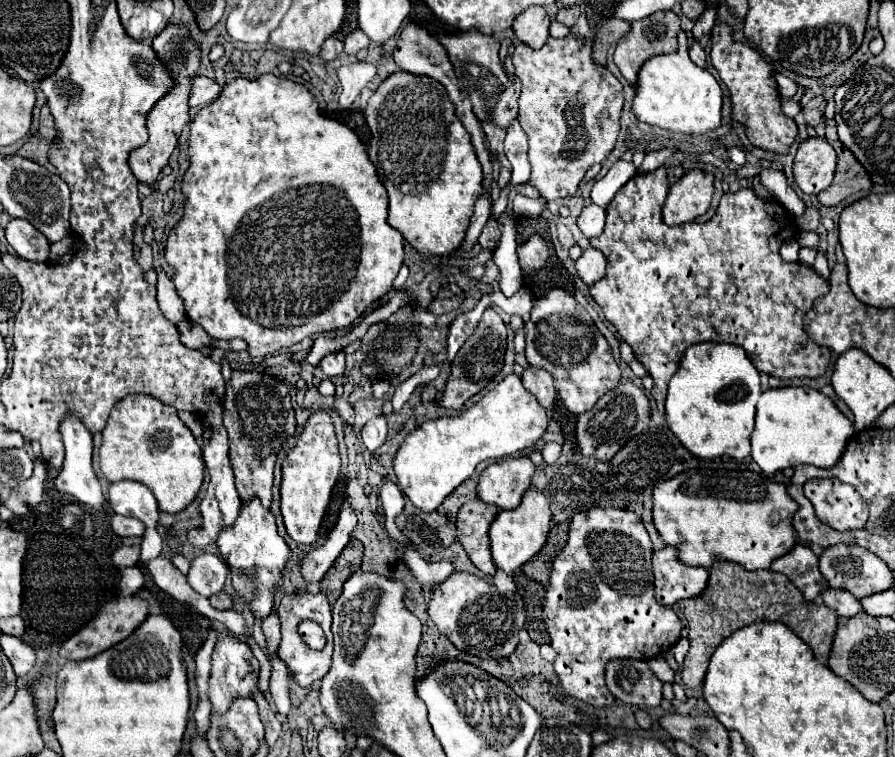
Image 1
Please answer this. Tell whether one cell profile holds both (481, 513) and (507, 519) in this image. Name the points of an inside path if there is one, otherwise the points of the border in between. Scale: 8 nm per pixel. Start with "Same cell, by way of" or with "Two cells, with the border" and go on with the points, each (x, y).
Two cells, with the border (497, 568), (497, 566), (494, 564), (491, 555), (491, 542), (489, 539), (489, 531), (492, 522), (494, 522), (494, 518), (496, 518), (500, 510)

